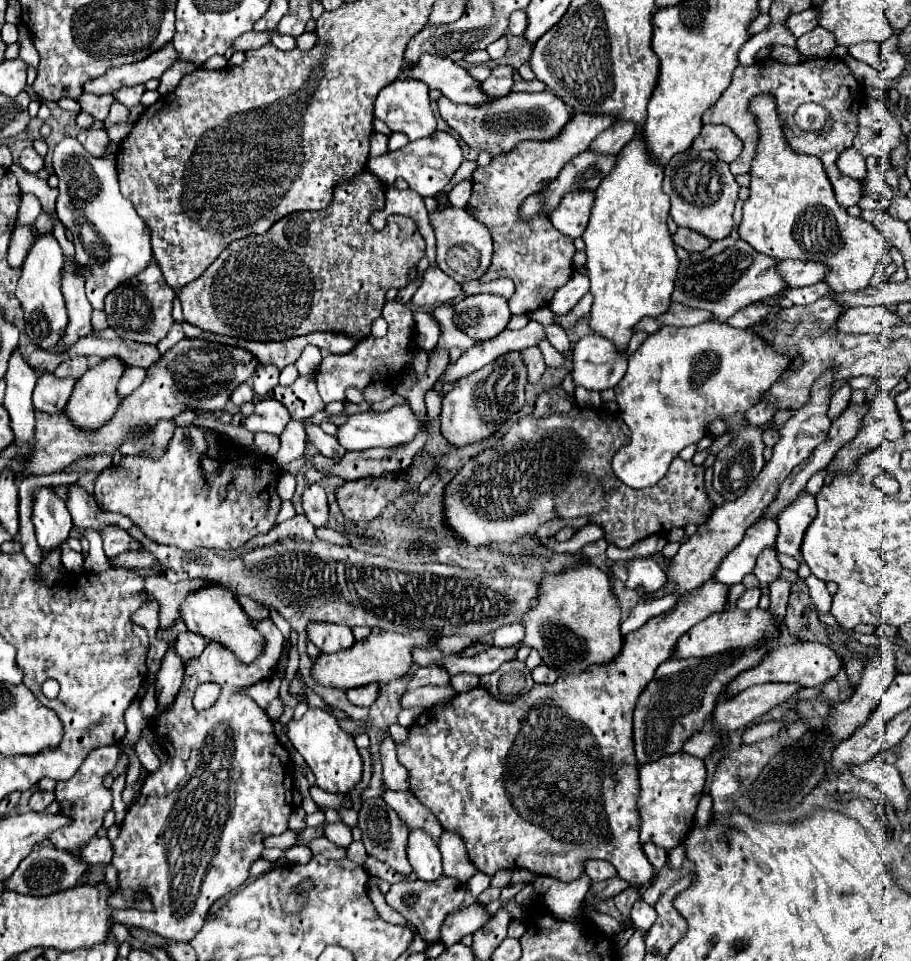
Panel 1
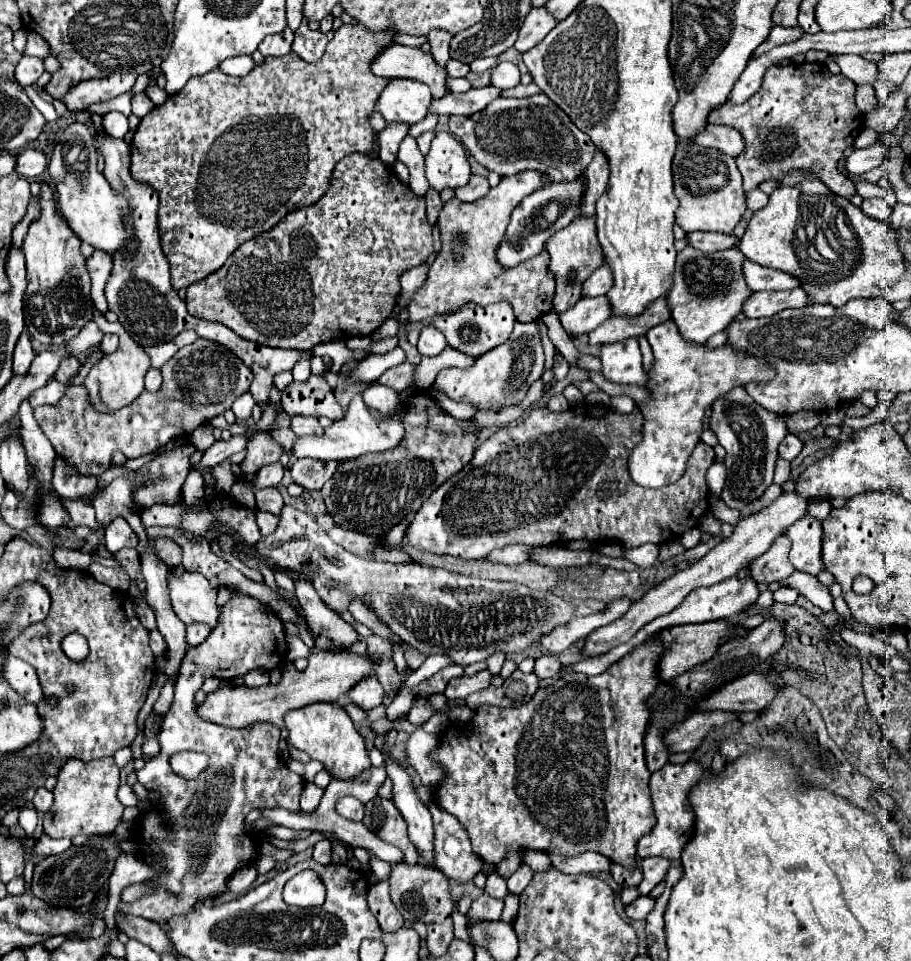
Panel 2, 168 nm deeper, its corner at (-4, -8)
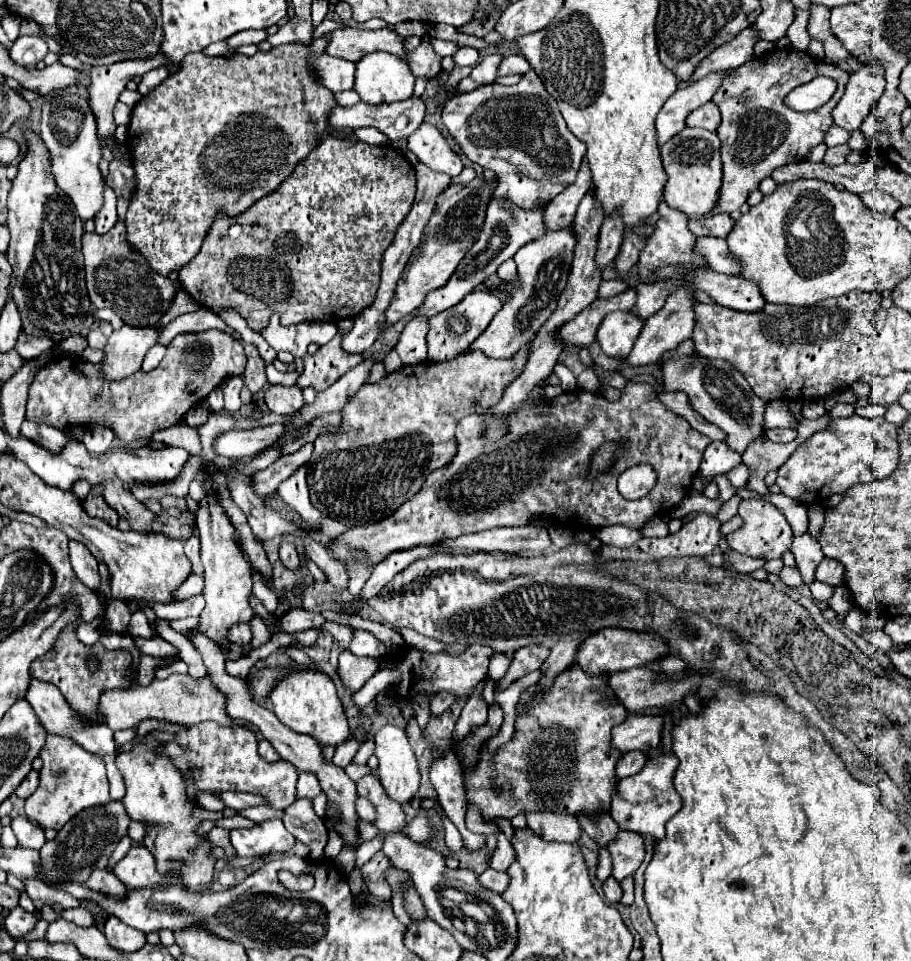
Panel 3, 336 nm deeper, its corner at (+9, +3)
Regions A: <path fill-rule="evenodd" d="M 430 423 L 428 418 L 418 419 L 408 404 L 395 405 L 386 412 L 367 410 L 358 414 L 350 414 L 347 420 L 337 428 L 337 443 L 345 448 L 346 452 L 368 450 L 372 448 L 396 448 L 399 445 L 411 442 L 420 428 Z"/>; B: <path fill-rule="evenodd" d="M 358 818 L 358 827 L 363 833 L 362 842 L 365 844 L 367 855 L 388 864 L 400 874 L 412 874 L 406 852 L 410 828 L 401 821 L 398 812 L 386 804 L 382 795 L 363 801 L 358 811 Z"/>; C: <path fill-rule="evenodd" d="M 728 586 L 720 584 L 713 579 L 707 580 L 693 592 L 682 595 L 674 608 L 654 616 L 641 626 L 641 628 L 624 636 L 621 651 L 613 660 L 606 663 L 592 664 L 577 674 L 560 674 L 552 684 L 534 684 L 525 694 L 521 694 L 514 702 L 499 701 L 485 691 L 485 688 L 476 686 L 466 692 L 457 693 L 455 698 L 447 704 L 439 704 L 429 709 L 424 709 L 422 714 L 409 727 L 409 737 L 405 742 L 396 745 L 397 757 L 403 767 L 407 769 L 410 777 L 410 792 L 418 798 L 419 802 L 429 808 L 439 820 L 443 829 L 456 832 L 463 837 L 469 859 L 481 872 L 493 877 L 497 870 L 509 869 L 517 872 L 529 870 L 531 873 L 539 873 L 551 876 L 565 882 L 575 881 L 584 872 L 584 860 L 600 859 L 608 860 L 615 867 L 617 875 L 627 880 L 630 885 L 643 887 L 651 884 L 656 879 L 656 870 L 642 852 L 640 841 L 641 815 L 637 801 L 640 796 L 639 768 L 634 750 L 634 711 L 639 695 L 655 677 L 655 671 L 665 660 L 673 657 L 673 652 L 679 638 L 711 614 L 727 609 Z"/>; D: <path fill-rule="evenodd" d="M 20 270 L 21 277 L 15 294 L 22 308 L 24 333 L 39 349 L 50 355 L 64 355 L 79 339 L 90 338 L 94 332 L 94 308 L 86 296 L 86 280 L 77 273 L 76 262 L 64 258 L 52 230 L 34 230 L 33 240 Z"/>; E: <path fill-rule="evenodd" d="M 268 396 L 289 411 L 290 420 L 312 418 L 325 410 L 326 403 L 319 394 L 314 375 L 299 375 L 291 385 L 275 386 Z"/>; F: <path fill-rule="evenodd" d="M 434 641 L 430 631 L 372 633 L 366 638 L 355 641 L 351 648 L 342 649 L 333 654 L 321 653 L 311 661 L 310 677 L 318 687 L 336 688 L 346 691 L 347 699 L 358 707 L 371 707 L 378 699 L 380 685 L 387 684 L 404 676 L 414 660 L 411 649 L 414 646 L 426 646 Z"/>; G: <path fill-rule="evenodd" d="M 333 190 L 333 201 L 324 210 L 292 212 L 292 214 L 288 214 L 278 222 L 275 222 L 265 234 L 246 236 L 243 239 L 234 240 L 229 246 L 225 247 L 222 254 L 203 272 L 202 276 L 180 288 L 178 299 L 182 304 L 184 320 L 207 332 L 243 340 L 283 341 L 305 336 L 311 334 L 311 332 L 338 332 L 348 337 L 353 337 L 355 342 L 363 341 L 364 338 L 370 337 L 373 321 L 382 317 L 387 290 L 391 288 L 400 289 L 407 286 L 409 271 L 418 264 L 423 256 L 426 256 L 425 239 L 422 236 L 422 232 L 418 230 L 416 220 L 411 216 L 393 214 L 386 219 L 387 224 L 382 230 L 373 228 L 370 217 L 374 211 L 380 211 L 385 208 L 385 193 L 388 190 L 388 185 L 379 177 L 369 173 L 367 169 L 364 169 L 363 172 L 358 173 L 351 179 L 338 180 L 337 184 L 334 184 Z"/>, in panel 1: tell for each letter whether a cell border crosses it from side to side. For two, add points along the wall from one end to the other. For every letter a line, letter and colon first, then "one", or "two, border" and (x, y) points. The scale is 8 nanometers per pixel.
A: one
B: one
C: one
D: two, border (66, 260), (63, 263), (61, 292), (68, 319), (57, 343), (45, 350)
E: one
F: two, border (379, 685), (376, 682), (364, 683), (345, 690)
G: one

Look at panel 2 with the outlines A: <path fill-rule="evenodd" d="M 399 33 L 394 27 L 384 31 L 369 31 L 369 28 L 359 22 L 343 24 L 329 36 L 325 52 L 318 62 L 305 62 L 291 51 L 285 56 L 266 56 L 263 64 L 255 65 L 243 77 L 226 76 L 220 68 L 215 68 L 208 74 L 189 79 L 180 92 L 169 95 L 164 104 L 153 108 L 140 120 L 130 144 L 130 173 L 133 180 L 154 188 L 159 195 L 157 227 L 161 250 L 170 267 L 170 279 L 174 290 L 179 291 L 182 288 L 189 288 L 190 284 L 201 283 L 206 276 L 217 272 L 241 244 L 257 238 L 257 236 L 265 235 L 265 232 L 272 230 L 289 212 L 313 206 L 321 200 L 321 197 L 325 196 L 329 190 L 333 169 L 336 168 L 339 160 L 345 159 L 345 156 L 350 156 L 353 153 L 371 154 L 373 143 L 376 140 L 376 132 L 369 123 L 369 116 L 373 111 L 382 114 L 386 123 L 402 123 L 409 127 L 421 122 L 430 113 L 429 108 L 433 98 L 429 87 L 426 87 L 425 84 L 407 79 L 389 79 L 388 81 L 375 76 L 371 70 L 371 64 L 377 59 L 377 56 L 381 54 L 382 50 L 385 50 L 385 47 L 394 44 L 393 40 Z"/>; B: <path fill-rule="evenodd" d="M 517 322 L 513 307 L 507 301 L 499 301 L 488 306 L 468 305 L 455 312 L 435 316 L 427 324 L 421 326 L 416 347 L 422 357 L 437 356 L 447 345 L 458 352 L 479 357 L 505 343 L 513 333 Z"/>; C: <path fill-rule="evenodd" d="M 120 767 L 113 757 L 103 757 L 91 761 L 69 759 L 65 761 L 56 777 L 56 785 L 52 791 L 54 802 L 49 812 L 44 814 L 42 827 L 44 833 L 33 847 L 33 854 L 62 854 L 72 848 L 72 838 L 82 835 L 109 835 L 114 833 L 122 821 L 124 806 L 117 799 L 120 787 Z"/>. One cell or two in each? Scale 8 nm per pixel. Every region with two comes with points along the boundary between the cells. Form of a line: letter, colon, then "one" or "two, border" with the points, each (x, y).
A: two, border (388, 81), (377, 97), (374, 110)
B: two, border (426, 324), (434, 326), (444, 336), (448, 344)
C: two, border (43, 833), (54, 838), (70, 839)

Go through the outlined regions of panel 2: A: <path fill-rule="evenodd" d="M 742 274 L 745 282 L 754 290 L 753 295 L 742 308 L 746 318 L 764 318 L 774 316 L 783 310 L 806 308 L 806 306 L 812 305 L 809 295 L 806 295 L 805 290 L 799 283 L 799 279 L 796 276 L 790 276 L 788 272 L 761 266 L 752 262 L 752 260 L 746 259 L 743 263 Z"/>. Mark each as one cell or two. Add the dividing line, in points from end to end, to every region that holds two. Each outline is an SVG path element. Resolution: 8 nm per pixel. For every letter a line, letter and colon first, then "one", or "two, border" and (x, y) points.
A: two, border (801, 288), (777, 290), (754, 291)

